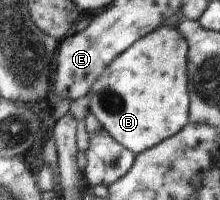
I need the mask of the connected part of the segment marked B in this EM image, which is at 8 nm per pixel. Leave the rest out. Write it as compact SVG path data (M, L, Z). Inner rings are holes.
M174 26L157 29L157 32L138 40L128 51L121 53L108 66L89 95L90 113L93 113L117 143L135 156L156 147L176 135L190 121L191 92L188 90L188 41Z

